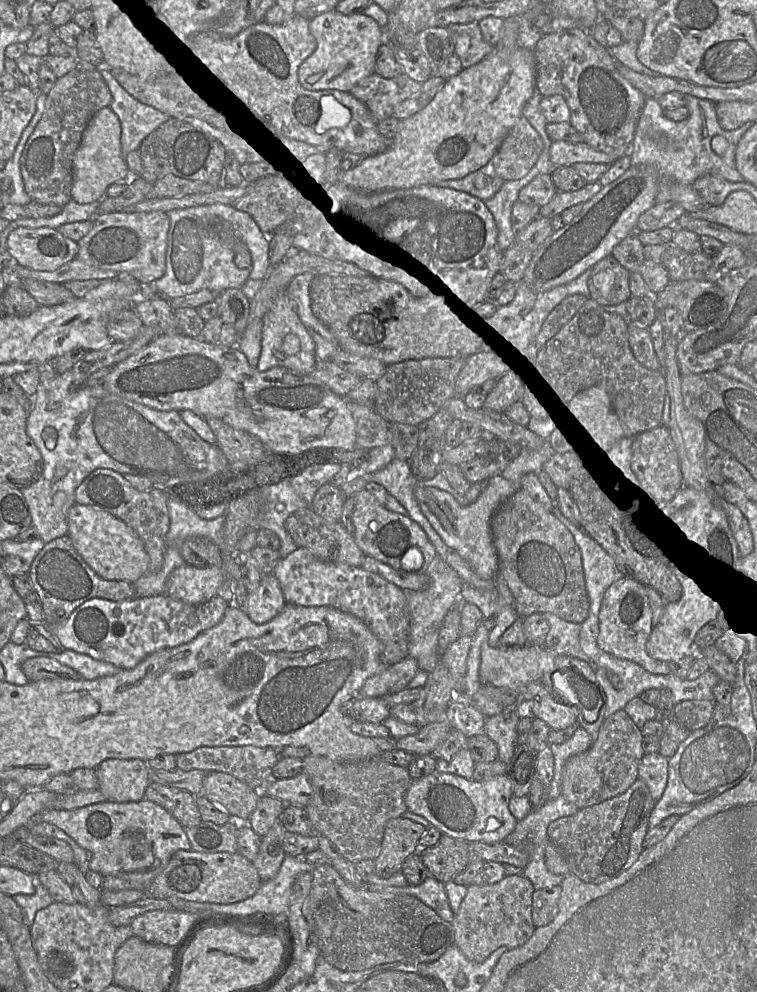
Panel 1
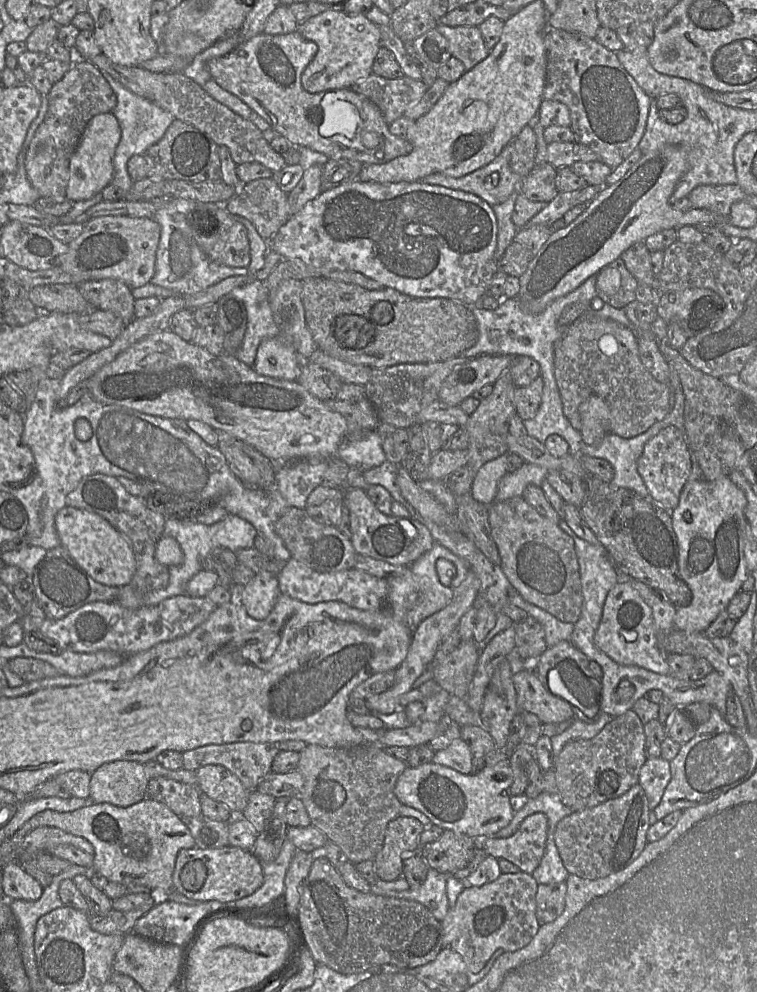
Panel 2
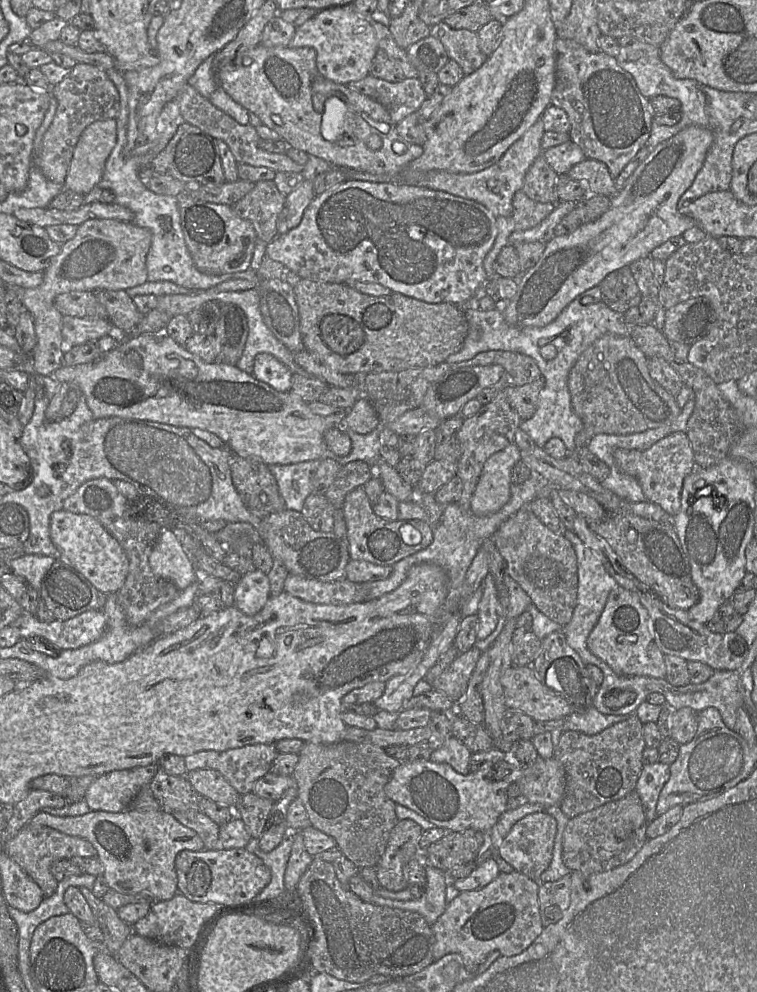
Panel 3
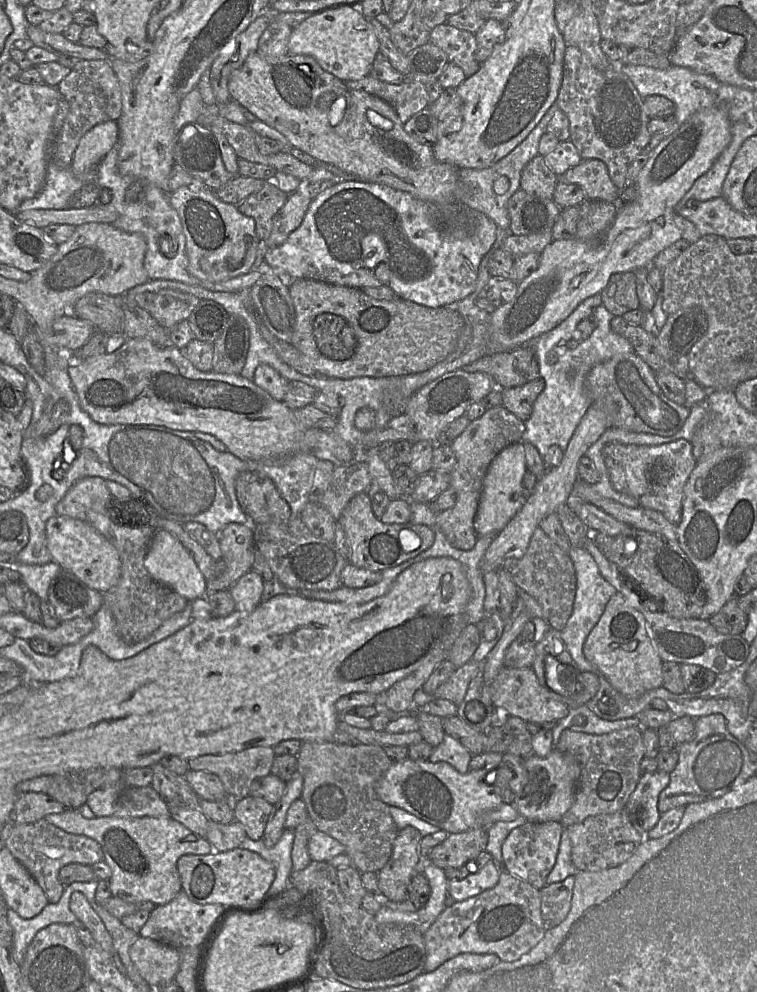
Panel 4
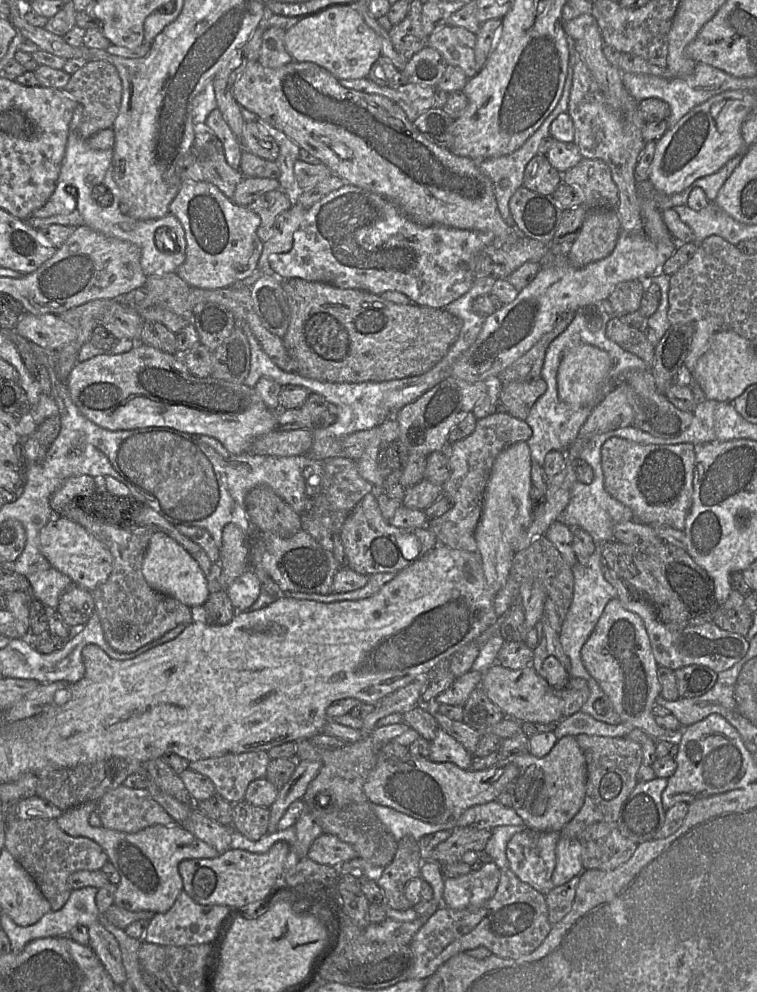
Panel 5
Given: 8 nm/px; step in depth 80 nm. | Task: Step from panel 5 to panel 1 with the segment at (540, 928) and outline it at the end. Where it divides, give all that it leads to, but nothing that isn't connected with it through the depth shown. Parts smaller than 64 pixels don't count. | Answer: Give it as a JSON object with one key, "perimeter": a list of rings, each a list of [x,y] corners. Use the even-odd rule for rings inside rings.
{"perimeter":[[[523,874],[506,875],[493,884],[470,884],[452,921],[454,944],[471,961],[482,963],[501,946],[513,949],[533,935],[532,894],[535,888]]]}

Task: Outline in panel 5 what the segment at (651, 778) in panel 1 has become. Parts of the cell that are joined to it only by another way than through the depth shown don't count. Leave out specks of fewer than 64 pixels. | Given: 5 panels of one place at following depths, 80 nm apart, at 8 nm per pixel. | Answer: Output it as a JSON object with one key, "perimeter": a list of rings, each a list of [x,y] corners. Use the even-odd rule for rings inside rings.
{"perimeter":[[[656,777],[636,784],[617,820],[623,836],[636,844],[656,840],[655,835],[664,824],[667,811],[662,804],[662,793],[667,783],[667,778]]]}

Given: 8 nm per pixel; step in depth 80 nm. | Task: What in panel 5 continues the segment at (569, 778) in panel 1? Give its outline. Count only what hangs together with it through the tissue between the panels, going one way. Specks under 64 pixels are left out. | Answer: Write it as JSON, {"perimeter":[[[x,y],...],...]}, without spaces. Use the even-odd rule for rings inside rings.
{"perimeter":[[[580,734],[575,738],[586,760],[587,780],[581,809],[560,831],[561,837],[570,839],[576,839],[591,824],[617,823],[621,808],[638,783],[637,772],[643,762],[641,744],[626,737]]]}

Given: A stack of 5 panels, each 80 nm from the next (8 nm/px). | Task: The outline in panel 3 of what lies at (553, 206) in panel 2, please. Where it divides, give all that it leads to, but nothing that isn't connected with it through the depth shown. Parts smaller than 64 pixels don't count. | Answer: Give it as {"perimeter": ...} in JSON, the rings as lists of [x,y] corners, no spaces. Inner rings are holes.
{"perimeter":[[[558,201],[554,210],[537,226],[524,230],[514,231],[509,237],[509,244],[519,244],[522,242],[549,242],[555,235],[555,227],[562,219],[577,207],[578,202]]]}

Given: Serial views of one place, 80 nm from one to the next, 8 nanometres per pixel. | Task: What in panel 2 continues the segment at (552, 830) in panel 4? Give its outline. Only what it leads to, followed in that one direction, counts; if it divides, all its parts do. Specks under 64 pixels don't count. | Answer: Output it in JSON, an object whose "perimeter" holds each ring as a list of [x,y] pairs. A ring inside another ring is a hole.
{"perimeter":[[[537,812],[526,817],[512,836],[477,840],[477,848],[482,848],[494,858],[510,861],[522,872],[532,874],[544,855],[547,833],[548,819],[544,813]]]}

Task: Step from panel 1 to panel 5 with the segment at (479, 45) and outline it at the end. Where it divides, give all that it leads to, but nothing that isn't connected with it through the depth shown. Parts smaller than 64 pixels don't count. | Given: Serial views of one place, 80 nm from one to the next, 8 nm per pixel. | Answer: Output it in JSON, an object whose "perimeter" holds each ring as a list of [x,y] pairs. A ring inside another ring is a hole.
{"perimeter":[[[449,25],[437,27],[428,38],[428,46],[437,50],[447,65],[461,68],[469,79],[478,73],[475,42],[476,34]]]}

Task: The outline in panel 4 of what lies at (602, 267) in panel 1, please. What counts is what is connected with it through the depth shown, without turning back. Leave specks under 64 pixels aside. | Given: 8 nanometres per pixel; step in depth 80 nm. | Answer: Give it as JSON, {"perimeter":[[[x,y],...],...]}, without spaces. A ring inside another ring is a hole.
{"perimeter":[[[634,272],[612,274],[600,294],[604,307],[614,316],[640,308]]]}

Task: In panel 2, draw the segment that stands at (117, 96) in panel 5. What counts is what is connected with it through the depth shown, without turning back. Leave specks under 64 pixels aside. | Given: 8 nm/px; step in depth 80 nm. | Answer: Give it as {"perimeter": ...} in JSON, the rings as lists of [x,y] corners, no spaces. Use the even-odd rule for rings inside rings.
{"perimeter":[[[76,59],[64,77],[48,93],[48,111],[37,128],[25,156],[25,169],[41,197],[57,202],[67,199],[69,165],[88,122],[96,115],[112,112],[117,97],[100,70],[88,60]]]}

